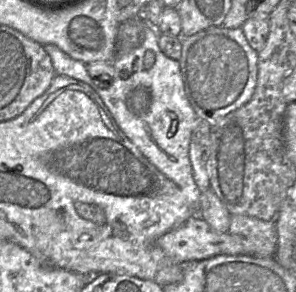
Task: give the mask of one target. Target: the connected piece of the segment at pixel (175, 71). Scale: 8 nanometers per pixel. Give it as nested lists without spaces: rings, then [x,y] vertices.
[[[146,22],[146,33],[144,41],[140,46],[130,50],[127,54],[116,55],[112,64],[115,70],[114,78],[112,84],[107,88],[98,87],[91,79],[86,64],[81,61],[75,60],[63,52],[60,48],[55,45],[48,44],[43,45],[45,51],[51,58],[53,68],[56,72],[56,75],[66,75],[68,77],[74,78],[78,81],[82,81],[88,84],[101,98],[109,112],[111,113],[113,119],[116,124],[122,130],[122,132],[127,136],[127,138],[140,150],[140,152],[144,155],[144,157],[155,166],[164,176],[166,176],[169,180],[174,182],[186,195],[188,200],[193,203],[196,208],[197,214],[199,214],[200,210],[200,190],[196,185],[193,175],[192,175],[192,166],[189,158],[189,145],[191,140],[191,134],[196,125],[198,124],[198,117],[206,121],[210,126],[214,125],[218,122],[222,117],[227,115],[228,113],[240,108],[244,104],[246,104],[253,96],[256,83],[257,83],[257,74],[258,74],[258,52],[255,51],[248,43],[245,34],[242,28],[236,29],[228,29],[223,26],[211,26],[198,33],[188,36],[182,37],[182,53],[181,57],[178,60],[171,59],[167,57],[160,49],[158,45],[159,31],[157,28],[152,27],[148,22]]]

